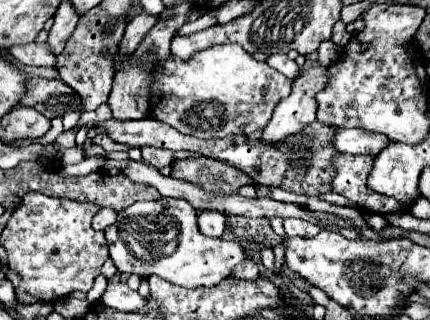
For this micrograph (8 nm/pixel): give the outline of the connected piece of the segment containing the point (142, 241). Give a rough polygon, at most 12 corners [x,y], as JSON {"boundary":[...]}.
{"boundary":[[183,199],[133,203],[105,229],[119,273],[213,287],[247,259]]}

